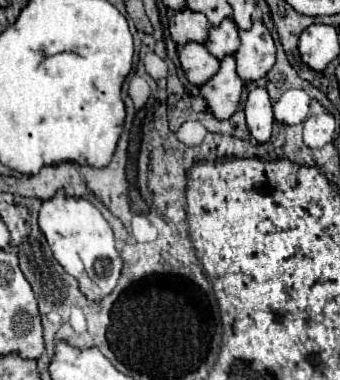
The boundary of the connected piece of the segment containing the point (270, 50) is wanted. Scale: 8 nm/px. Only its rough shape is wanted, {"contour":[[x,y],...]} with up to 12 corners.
{"contour":[[260,20],[240,32],[234,58],[244,82],[274,66],[274,40]]}

